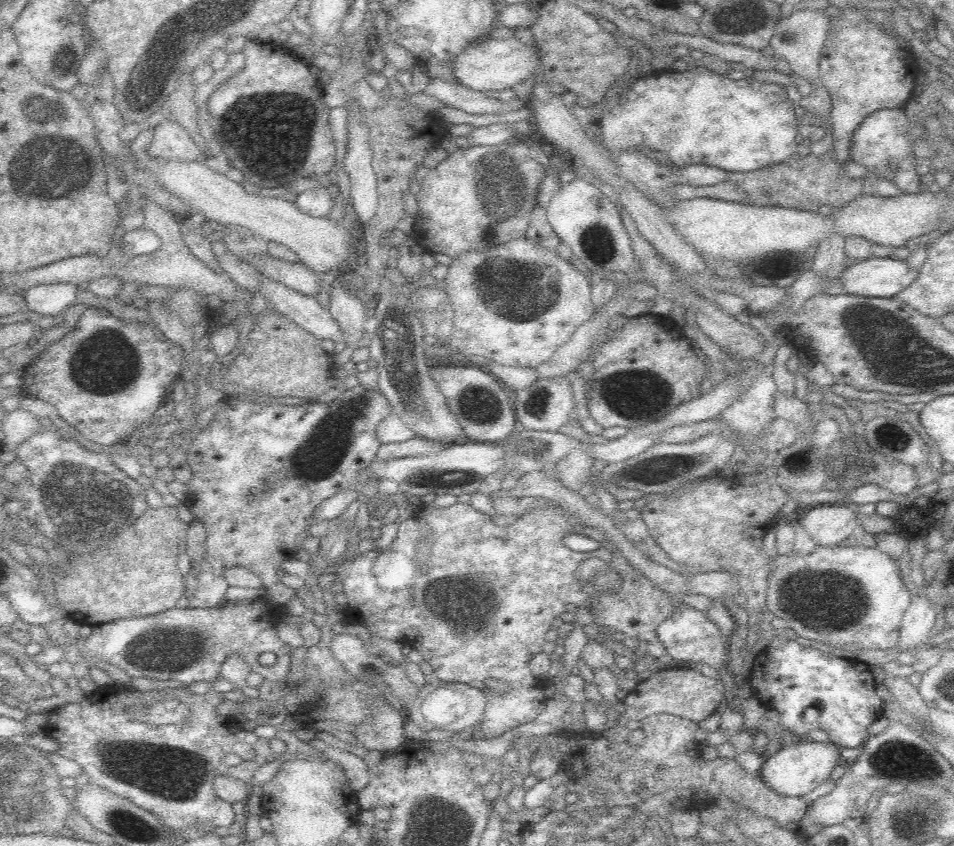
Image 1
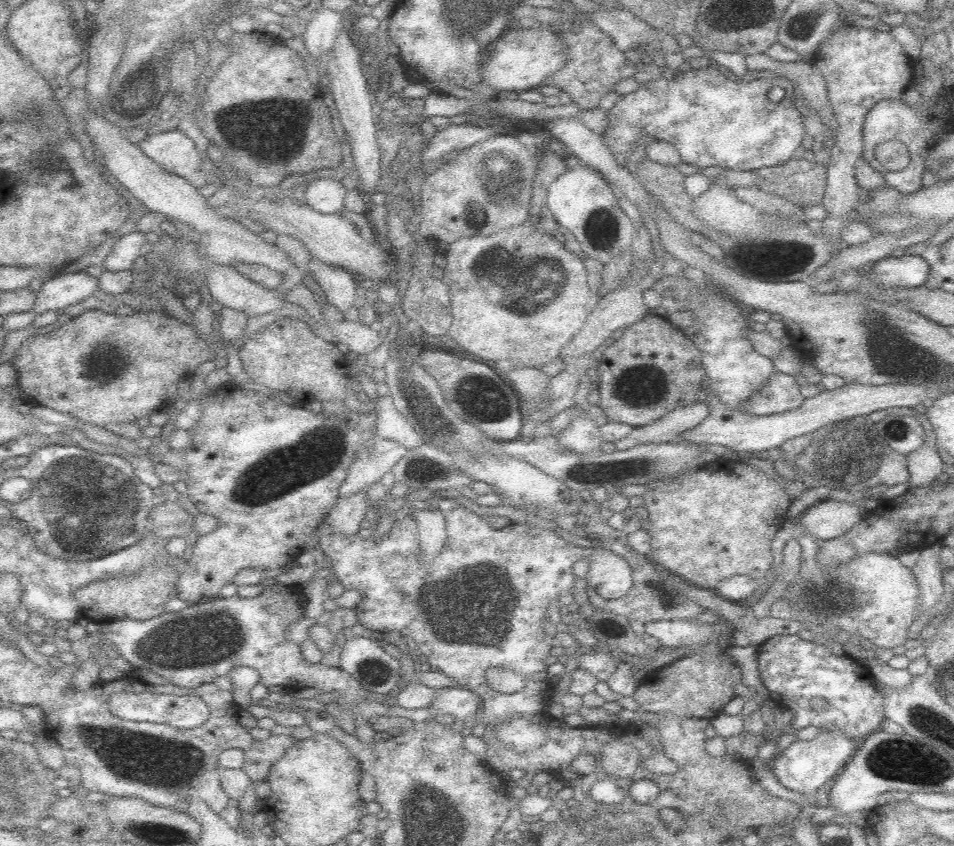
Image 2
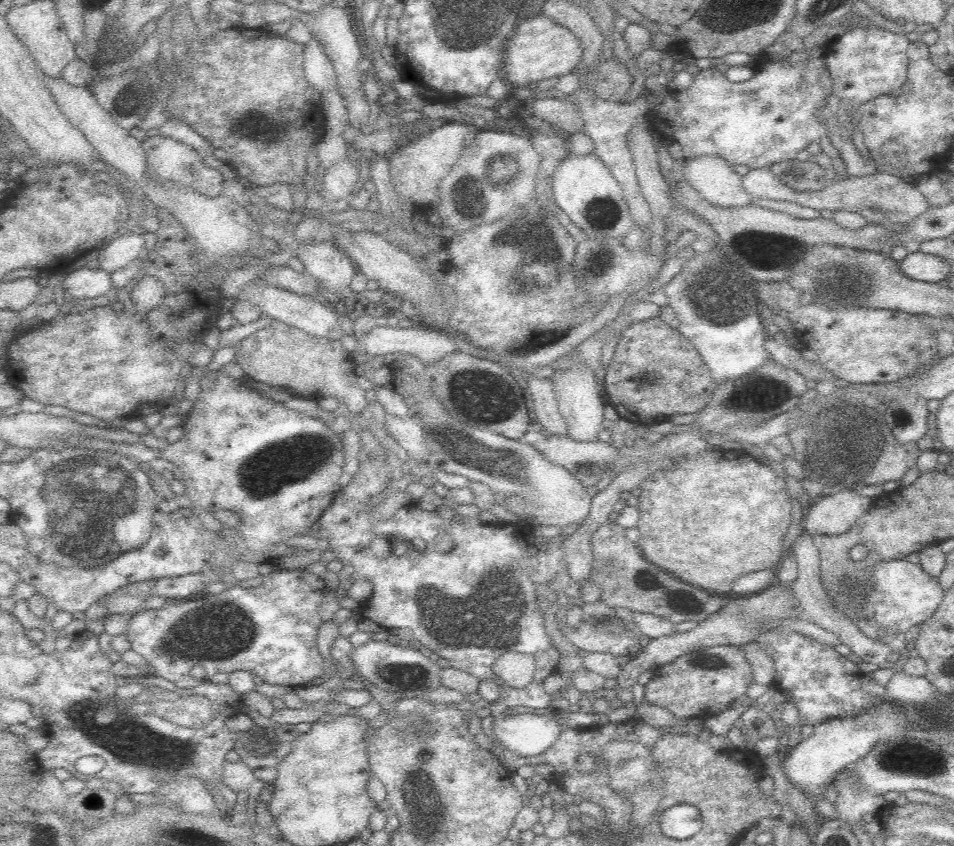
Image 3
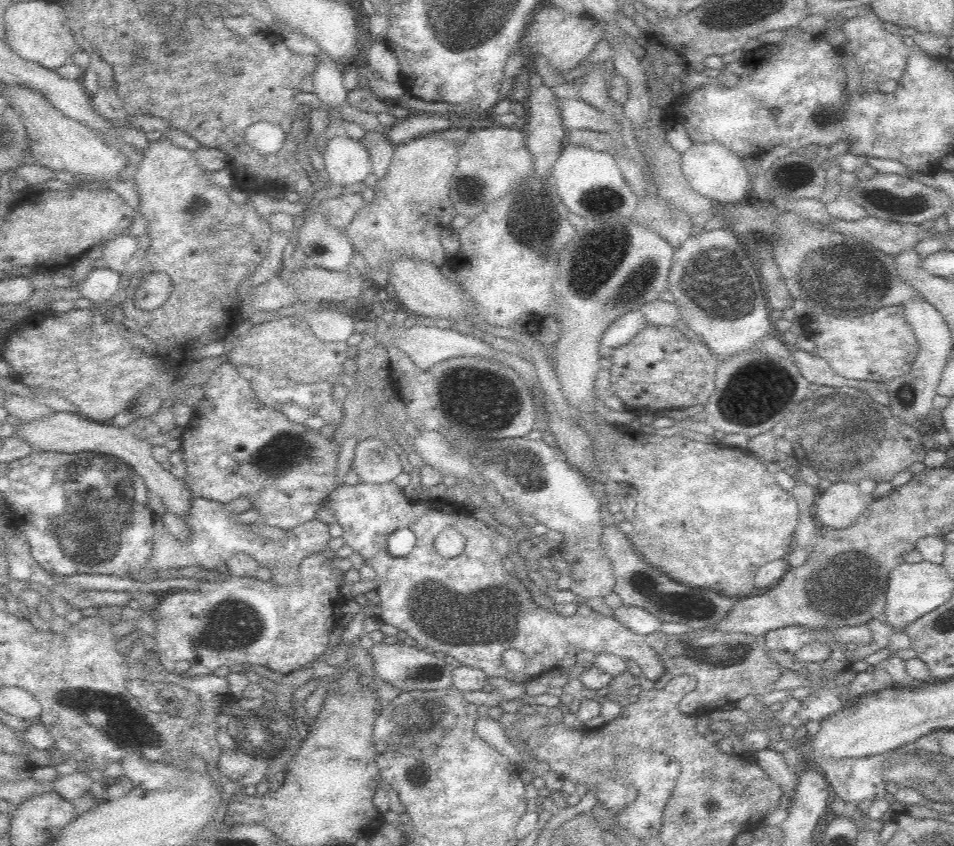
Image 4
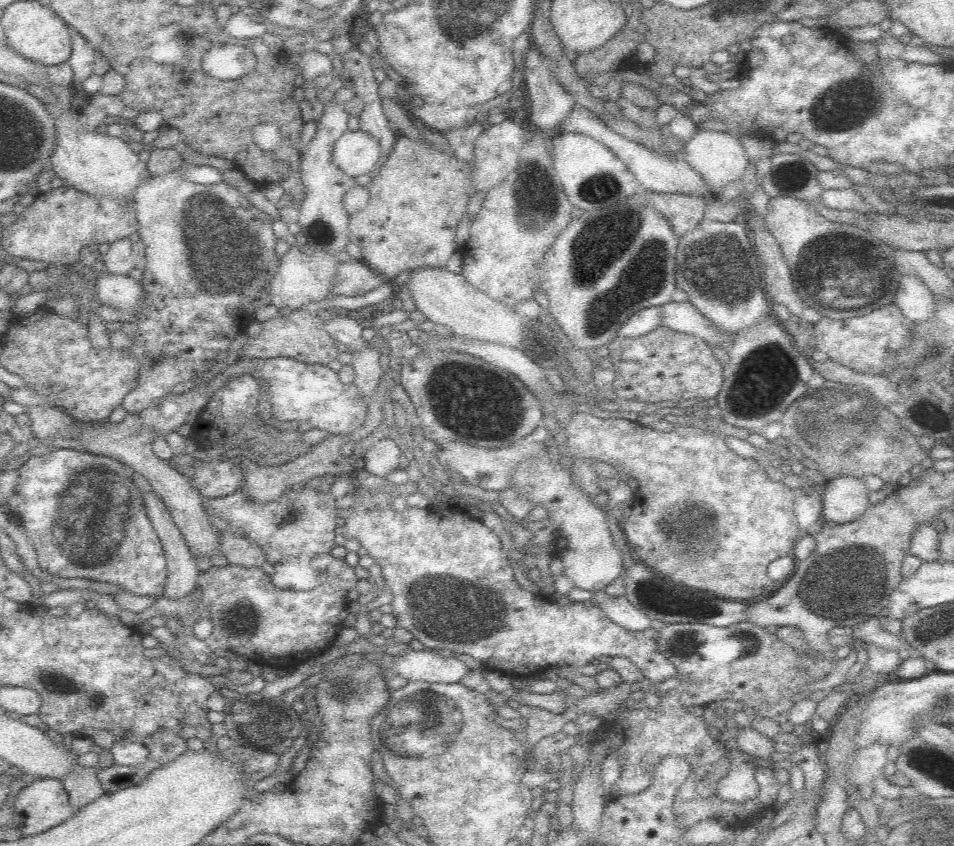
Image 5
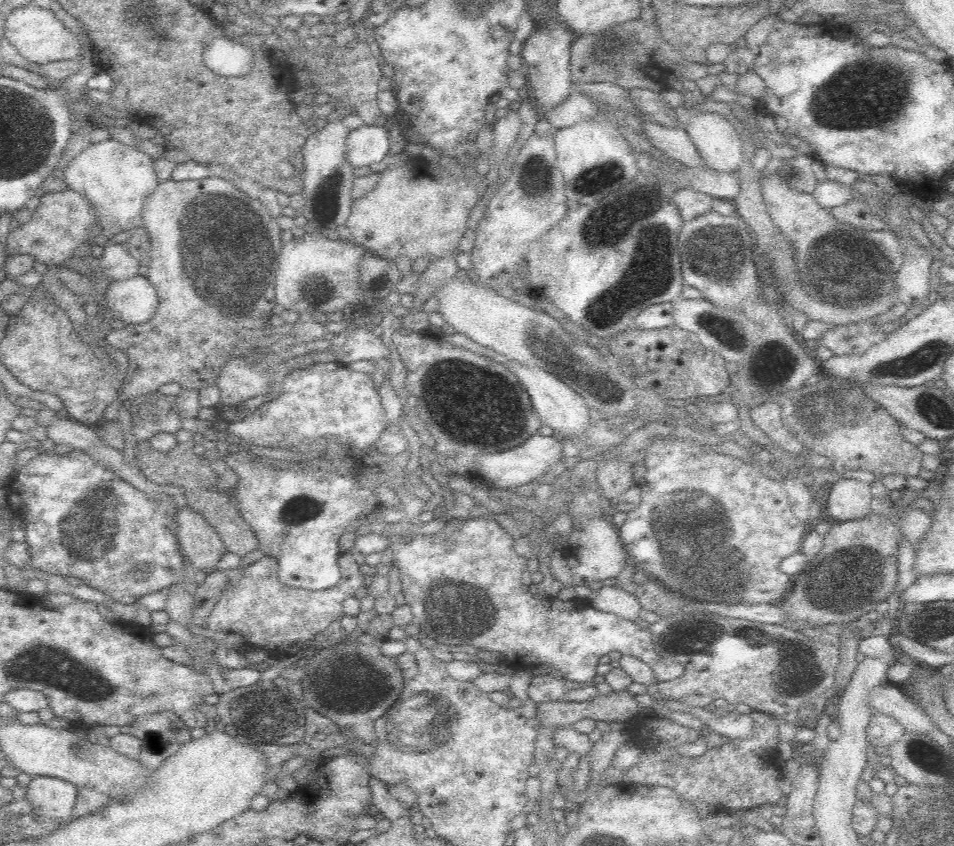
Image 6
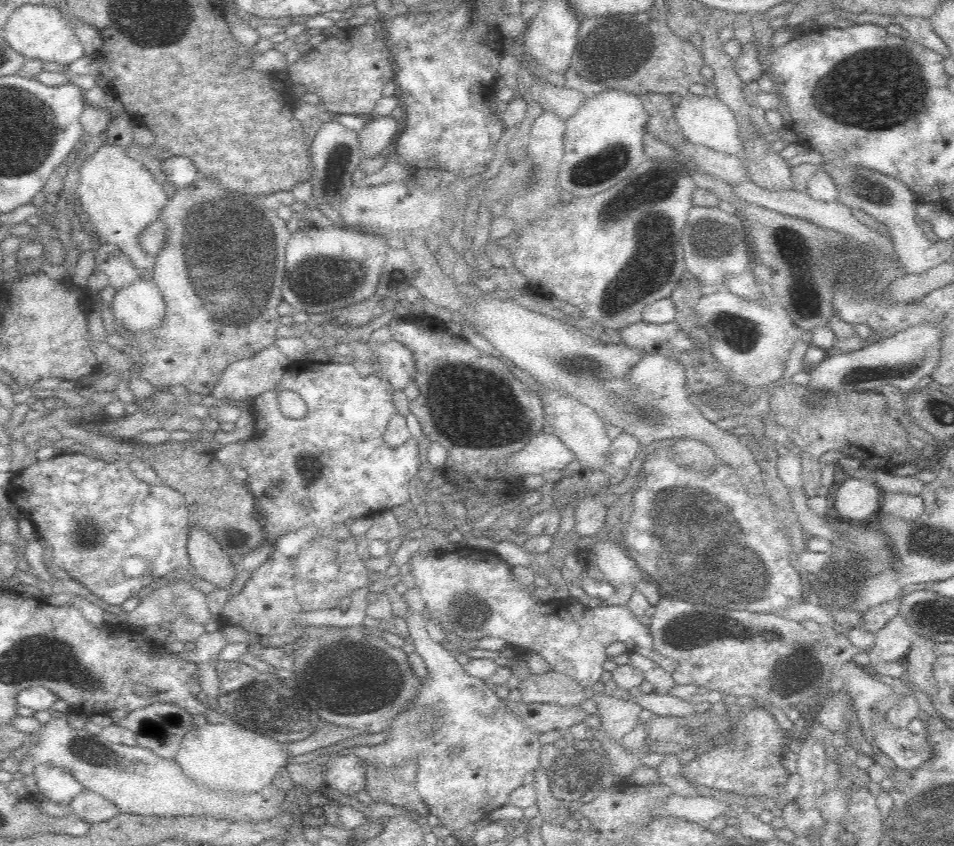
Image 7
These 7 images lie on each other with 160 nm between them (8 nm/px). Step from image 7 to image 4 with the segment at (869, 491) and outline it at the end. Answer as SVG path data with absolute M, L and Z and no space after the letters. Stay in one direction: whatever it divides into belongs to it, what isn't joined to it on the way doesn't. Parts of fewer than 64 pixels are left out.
M836 482L817 495L814 515L822 527L846 528L856 522L873 499L872 494L862 494L858 483Z

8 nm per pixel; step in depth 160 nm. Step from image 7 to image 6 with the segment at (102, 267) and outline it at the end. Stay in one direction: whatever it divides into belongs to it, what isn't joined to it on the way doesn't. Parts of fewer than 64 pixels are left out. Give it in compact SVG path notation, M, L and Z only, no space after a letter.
M108 243L99 258L99 267L112 281L121 281L138 275L139 263L130 255L126 243Z

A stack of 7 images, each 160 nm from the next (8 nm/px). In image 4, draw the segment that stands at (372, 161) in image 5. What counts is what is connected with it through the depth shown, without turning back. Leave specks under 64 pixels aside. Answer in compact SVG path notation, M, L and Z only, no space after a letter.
M346 135L328 141L322 151L329 184L344 187L365 183L372 172L370 153L362 140Z

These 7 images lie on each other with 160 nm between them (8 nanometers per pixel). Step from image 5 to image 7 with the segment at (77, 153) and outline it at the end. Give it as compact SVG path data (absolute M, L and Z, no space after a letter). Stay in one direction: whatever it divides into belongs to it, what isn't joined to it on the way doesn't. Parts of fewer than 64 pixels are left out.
M104 143L96 152L83 163L75 167L79 171L78 186L74 190L77 194L77 203L81 210L84 221L93 226L93 235L99 243L112 243L121 248L132 264L138 270L139 275L144 280L152 279L155 258L148 256L140 248L140 234L144 228L155 219L158 219L162 206L166 204L168 196L162 190L162 186L154 179L154 168L149 162L140 157L134 157L128 153L127 147Z

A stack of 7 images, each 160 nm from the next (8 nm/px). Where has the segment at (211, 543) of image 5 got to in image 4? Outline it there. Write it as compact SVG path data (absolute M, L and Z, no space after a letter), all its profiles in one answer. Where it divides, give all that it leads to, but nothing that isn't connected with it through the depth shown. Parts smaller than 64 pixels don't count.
M58 412L38 420L21 421L15 428L15 432L36 451L66 452L66 454L100 452L120 458L145 481L149 492L156 493L162 499L166 511L184 519L192 506L194 498L192 498L192 491L190 491L188 483L184 479L178 480L172 476L152 457L150 438L161 432L160 427L151 417L137 417L136 421L128 426L118 427L108 422L99 423L85 419L75 412Z

